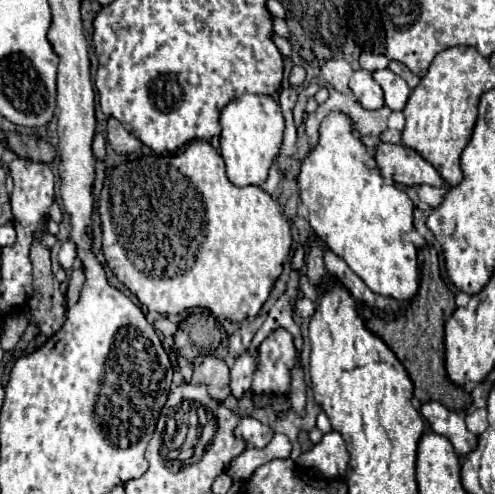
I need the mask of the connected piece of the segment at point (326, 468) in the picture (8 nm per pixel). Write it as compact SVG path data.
M328 432L324 438L308 452L300 456L300 464L306 468L320 470L326 478L344 478L350 454L346 450L346 442L338 432Z

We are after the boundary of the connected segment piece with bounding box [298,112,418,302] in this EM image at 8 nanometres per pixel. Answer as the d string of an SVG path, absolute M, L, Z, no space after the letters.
M332 112L324 118L320 126L320 140L312 152L302 162L300 170L300 198L308 208L308 222L316 236L340 256L374 294L394 298L398 302L412 300L418 292L418 258L416 246L406 242L404 236L412 232L414 204L408 194L398 190L394 184L386 184L374 162L374 156L366 150L360 138L352 130L352 120L346 114Z

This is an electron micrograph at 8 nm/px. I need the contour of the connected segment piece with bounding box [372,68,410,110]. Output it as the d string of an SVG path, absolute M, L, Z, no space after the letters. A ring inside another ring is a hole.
M390 68L384 70L376 70L372 72L372 78L376 80L376 84L380 84L380 88L384 90L384 98L386 98L386 106L390 110L402 110L408 96L410 96L410 88L408 84L394 74Z

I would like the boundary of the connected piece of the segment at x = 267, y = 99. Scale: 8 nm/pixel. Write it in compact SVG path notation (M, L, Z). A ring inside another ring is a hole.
M244 94L222 110L220 126L220 156L226 162L228 180L236 186L260 186L266 180L268 170L282 148L284 116L280 106L274 102L272 96Z

